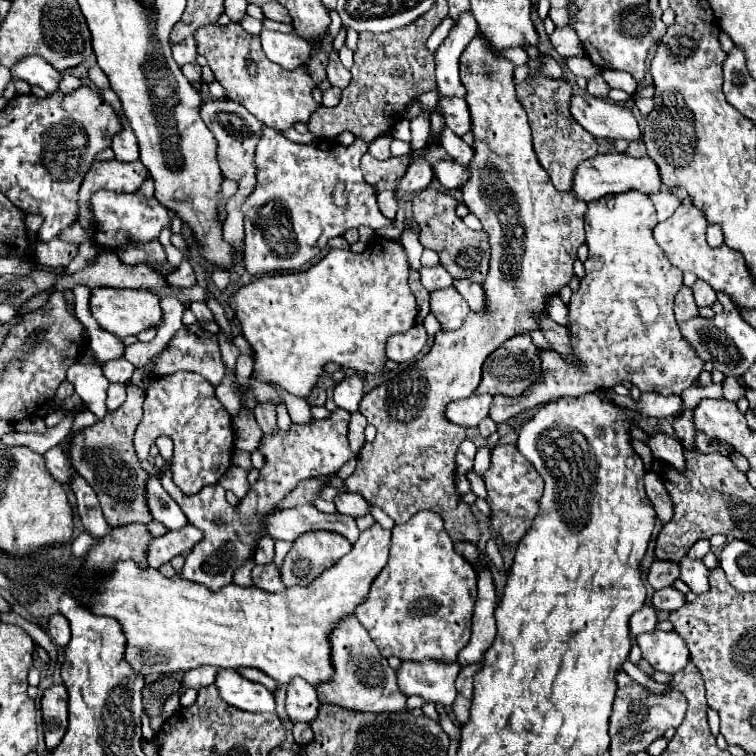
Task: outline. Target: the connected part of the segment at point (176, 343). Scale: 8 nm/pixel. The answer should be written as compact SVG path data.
M192 324L192 326L182 326L170 340L170 344L156 356L152 358L146 366L144 372L150 378L162 378L168 374L174 374L178 370L186 370L186 372L196 372L200 376L204 376L214 388L228 376L228 370L224 366L222 354L220 354L220 344L218 344L218 336L208 332L206 328L202 328L200 324Z

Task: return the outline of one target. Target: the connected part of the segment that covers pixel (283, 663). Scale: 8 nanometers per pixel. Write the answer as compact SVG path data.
M374 524L370 530L362 532L352 550L342 560L338 560L338 564L328 568L318 580L314 580L306 588L294 586L286 588L284 592L266 592L256 586L242 588L238 584L230 584L222 592L210 592L202 584L182 580L180 576L166 578L156 568L140 570L130 562L116 564L114 572L108 578L94 586L88 586L86 590L76 590L74 576L66 576L60 570L52 572L48 576L48 582L62 584L64 592L72 592L78 600L88 602L92 612L120 620L128 640L126 660L130 660L130 664L144 676L152 672L186 672L204 664L214 664L232 670L240 666L250 666L262 670L284 686L290 684L294 678L304 678L312 686L318 686L322 682L332 680L334 676L330 634L340 620L354 616L356 608L366 600L372 582L386 566L390 536L390 530L384 530Z

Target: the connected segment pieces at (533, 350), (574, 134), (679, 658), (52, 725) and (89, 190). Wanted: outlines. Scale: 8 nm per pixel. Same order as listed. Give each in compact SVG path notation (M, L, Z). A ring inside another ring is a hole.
M516 336L496 348L482 366L482 382L476 390L476 394L504 394L504 396L520 396L536 378L540 372L540 360L538 360L538 348L532 344L530 336Z
M534 78L528 82L516 82L518 100L522 102L530 128L532 128L532 142L534 152L540 162L540 166L548 172L552 184L560 192L570 192L574 186L574 172L580 162L596 156L596 138L590 136L570 114L570 98L572 98L572 86L558 78Z
M644 632L636 636L638 646L642 650L644 660L650 662L654 670L666 672L666 674L676 674L680 672L686 662L688 662L688 646L678 632Z
M50 686L42 694L42 728L48 750L56 748L68 726L68 692L64 686Z
M118 160L94 162L90 172L84 176L84 182L80 188L78 224L82 226L82 230L88 236L94 236L94 212L90 208L90 198L98 190L136 192L148 174L140 160L136 162L118 162Z

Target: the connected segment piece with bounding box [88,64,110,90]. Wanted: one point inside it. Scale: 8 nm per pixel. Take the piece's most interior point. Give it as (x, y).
(95, 74)

